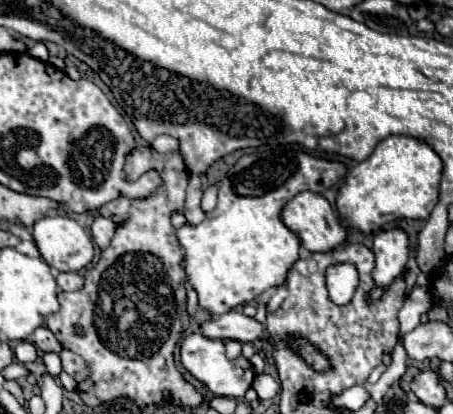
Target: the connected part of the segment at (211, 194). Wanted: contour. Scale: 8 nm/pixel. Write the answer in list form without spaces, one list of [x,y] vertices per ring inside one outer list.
[[[217,185],[205,189],[205,193],[203,193],[203,201],[201,201],[201,207],[203,207],[205,213],[209,213],[209,209],[213,209],[215,203],[217,203]]]

